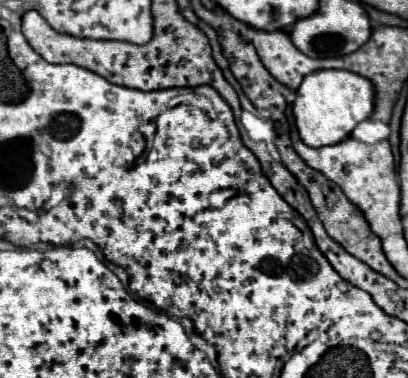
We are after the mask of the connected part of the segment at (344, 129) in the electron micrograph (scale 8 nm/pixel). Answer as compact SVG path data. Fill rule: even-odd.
M321 69L311 75L307 75L297 89L297 99L293 103L293 115L297 131L305 145L309 147L323 147L341 143L341 139L347 139L351 131L373 113L373 83L369 79L345 71L345 69Z

